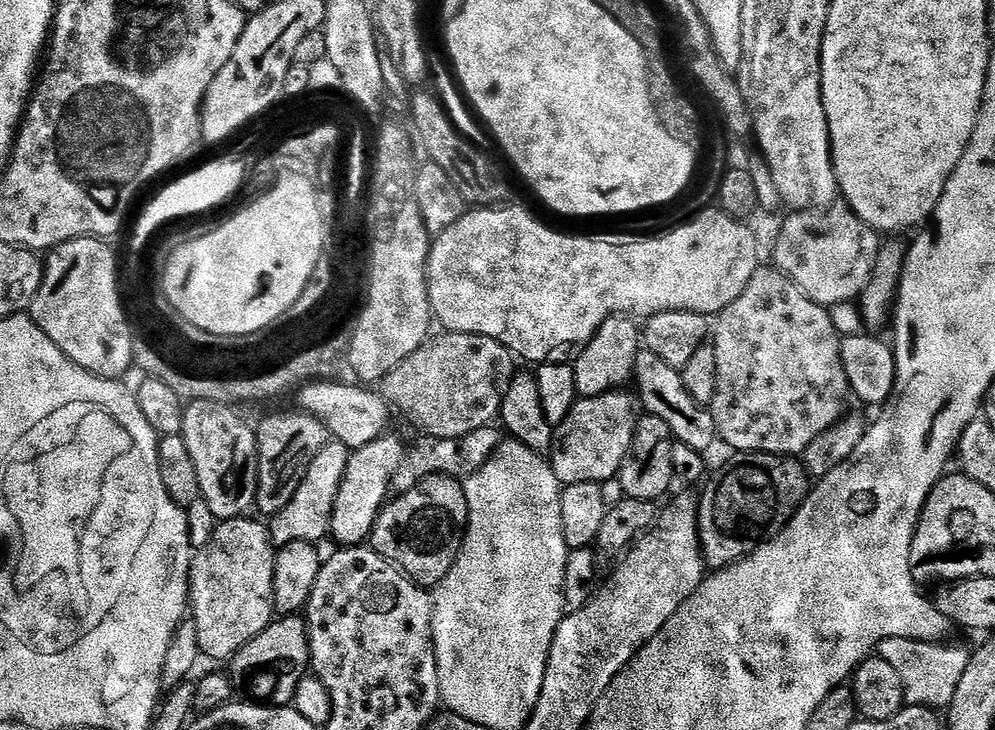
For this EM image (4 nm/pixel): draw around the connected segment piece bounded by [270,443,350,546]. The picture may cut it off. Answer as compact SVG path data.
M337 443L336 452L325 450L314 458L302 486L294 494L290 506L286 506L277 516L271 517L270 535L276 546L306 542L316 544L323 536L329 535L332 527L332 511L338 498L338 490L342 486L342 478L346 474L346 466L350 450L345 444Z

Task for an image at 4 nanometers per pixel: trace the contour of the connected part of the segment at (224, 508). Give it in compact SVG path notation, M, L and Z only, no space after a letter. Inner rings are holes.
M194 401L189 403L184 410L183 438L186 450L190 450L190 458L194 458L194 470L198 470L199 495L204 496L208 508L217 516L220 522L238 520L245 514L253 511L258 490L258 446L253 425L247 424L235 407L220 404L218 401Z

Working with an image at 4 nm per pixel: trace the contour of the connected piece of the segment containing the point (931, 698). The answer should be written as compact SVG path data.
M890 638L883 640L878 649L879 659L890 662L898 678L902 678L904 698L909 705L933 710L947 709L954 698L954 690L958 690L958 682L962 682L962 674L966 674L966 666L970 659L966 651L958 652L944 644L927 644L910 638Z

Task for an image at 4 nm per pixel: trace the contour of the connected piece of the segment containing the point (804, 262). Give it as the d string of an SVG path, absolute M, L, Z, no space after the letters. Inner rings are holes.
M844 202L831 205L819 218L792 215L776 240L775 267L785 272L814 302L833 306L859 301L882 247L882 241L876 237L877 229Z

